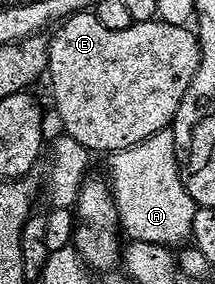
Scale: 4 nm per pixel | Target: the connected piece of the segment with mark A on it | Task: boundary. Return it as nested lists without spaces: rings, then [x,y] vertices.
[[[163,127],[157,133],[150,135],[145,141],[141,141],[137,145],[133,145],[129,149],[121,149],[120,151],[110,152],[106,156],[107,159],[107,175],[109,186],[111,189],[111,200],[115,202],[115,208],[119,214],[119,226],[122,234],[131,241],[149,241],[153,245],[168,247],[170,249],[177,248],[178,243],[188,242],[191,239],[191,230],[193,229],[193,217],[195,216],[196,204],[193,197],[189,197],[189,193],[185,189],[185,185],[181,181],[181,173],[179,172],[179,162],[175,156],[175,133],[171,127]]]

